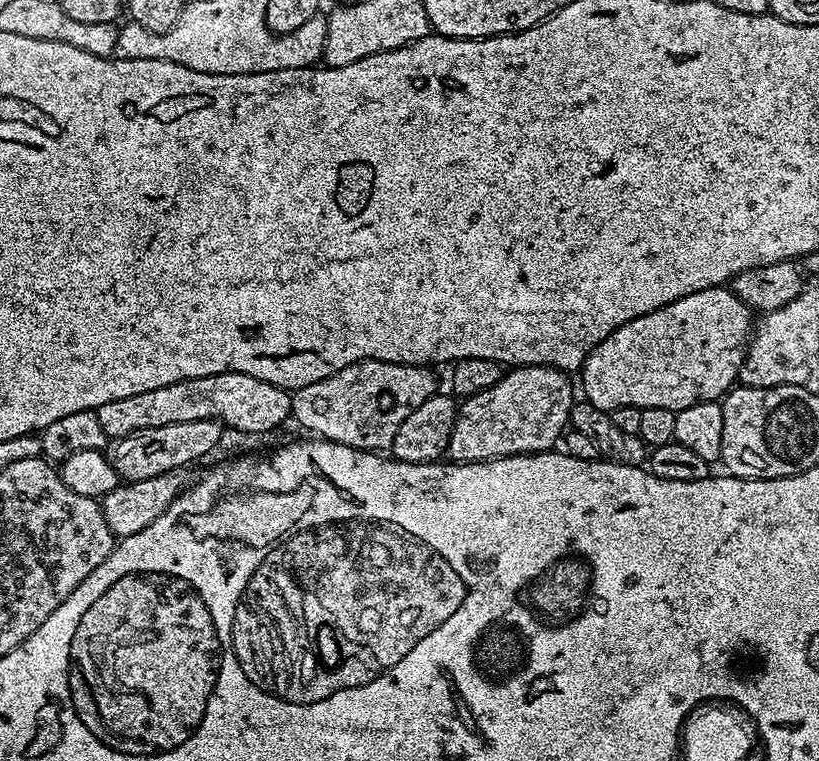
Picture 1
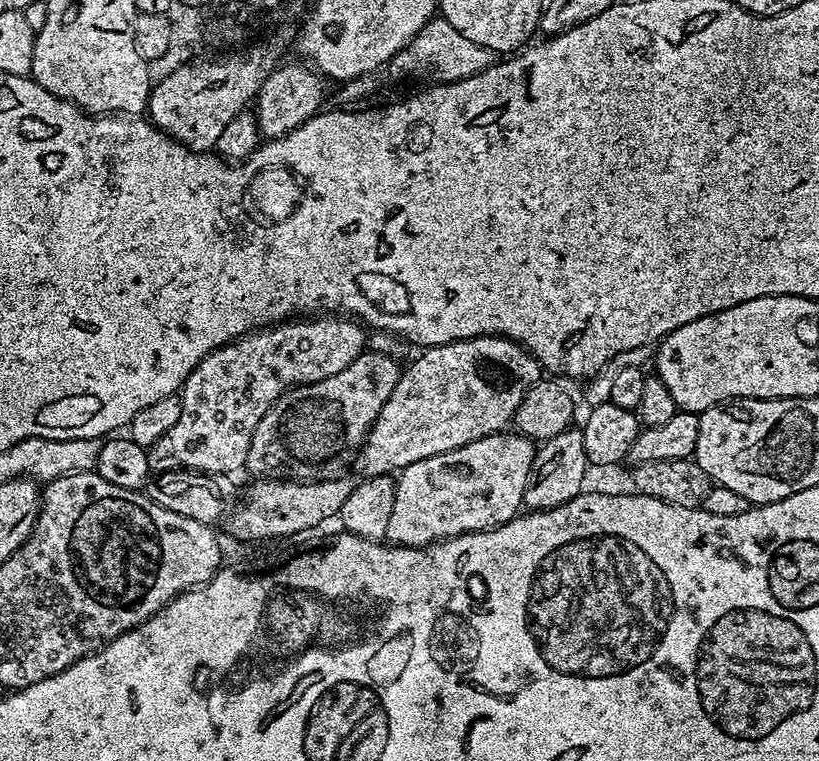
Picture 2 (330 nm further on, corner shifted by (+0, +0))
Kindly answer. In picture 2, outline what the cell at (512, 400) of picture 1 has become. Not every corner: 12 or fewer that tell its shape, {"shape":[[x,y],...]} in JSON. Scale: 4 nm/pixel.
{"shape":[[505,430],[401,468],[387,539],[513,520],[537,445]]}

